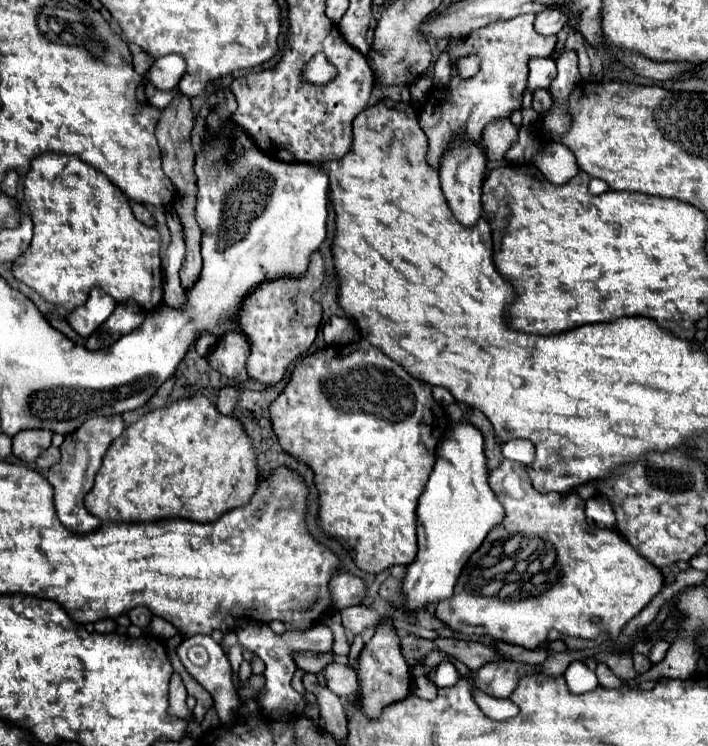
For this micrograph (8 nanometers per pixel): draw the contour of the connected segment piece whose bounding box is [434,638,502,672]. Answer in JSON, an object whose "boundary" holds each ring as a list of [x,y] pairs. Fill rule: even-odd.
{"boundary":[[[436,638],[434,644],[436,644],[436,650],[462,662],[472,672],[476,672],[482,664],[488,664],[492,658],[494,660],[502,658],[496,654],[496,650],[490,644],[468,642],[468,640],[458,640],[458,638]]]}

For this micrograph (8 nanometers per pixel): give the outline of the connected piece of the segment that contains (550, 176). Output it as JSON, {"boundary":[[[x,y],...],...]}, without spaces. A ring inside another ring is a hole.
{"boundary":[[[548,142],[544,144],[536,156],[532,158],[532,162],[536,164],[536,168],[544,174],[544,178],[552,184],[566,184],[570,178],[574,178],[578,174],[578,164],[574,154],[556,142]]]}

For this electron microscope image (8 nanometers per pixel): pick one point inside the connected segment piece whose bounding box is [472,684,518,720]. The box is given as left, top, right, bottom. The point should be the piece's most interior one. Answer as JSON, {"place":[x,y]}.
{"place":[495,709]}

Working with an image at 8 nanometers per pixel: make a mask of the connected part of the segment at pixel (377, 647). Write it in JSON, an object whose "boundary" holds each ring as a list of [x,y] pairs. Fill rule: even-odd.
{"boundary":[[[382,622],[376,626],[374,636],[366,642],[366,646],[360,652],[356,674],[360,678],[358,704],[370,718],[380,716],[386,704],[402,700],[410,694],[410,668],[402,656],[402,646],[396,628],[390,622]]]}

